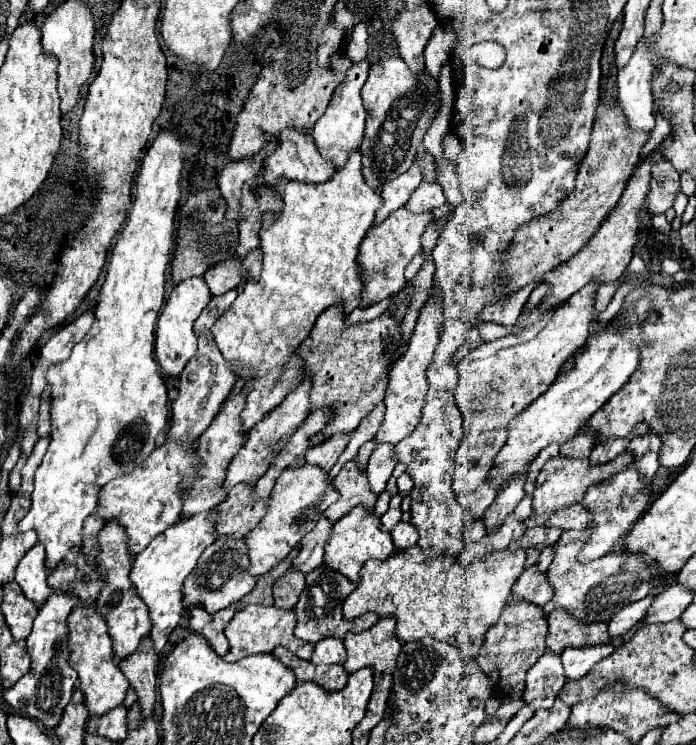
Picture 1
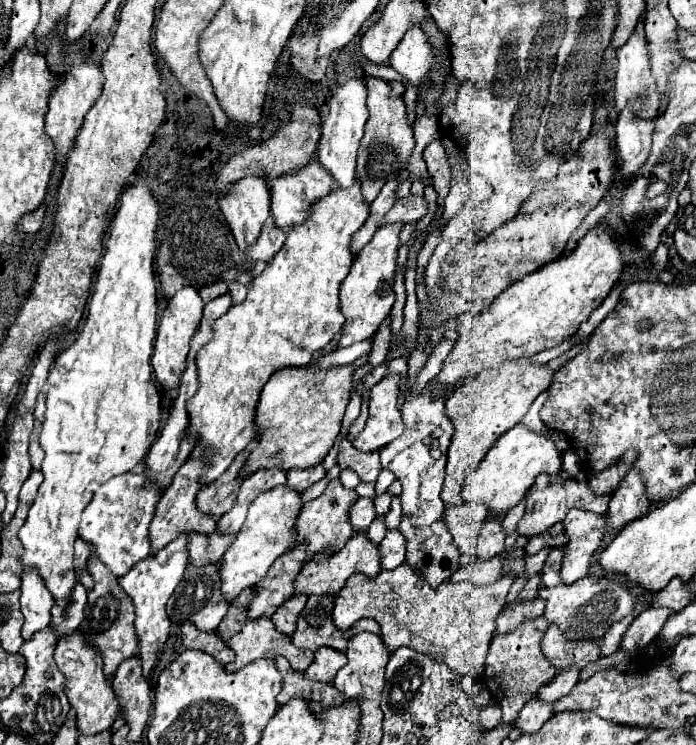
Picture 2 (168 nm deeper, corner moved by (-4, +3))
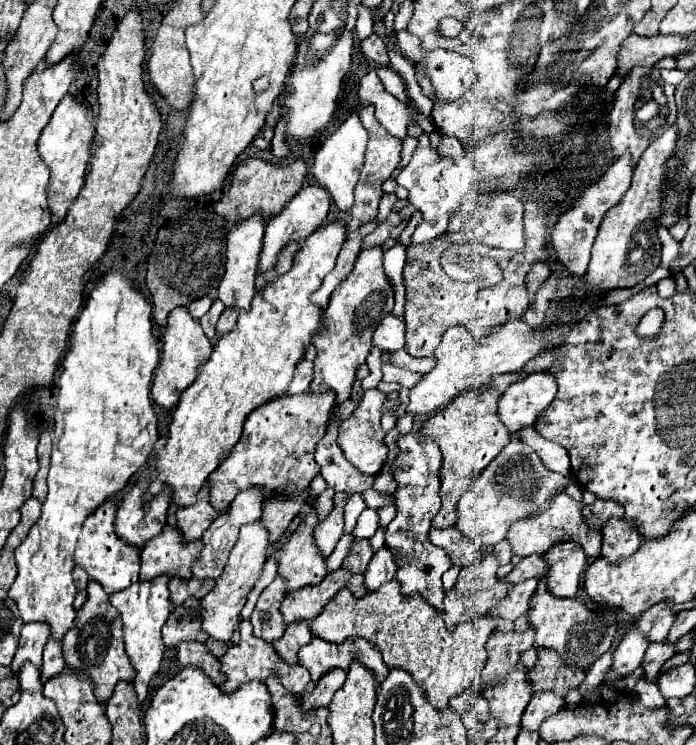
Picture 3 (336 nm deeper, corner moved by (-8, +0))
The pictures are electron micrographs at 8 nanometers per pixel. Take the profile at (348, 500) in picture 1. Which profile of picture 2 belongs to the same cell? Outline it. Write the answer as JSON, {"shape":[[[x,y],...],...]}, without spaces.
{"shape":[[[339,478],[331,480],[329,486],[325,488],[325,492],[311,500],[309,504],[303,506],[299,518],[297,518],[297,530],[299,530],[299,542],[307,540],[307,558],[313,558],[315,552],[325,552],[331,554],[333,550],[339,550],[351,536],[353,536],[353,524],[349,520],[349,510],[351,506],[359,500],[355,490],[347,490]]]}

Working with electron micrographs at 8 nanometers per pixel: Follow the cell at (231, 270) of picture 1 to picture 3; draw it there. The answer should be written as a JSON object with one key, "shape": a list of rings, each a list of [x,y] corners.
{"shape":[[[201,297],[201,299],[193,301],[187,309],[189,309],[189,315],[193,319],[199,319],[199,317],[203,317],[209,311],[209,305],[211,305],[211,299],[209,297]]]}

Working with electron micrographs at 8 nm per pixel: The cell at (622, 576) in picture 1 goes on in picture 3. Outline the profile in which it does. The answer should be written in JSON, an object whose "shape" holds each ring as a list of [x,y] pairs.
{"shape":[[[545,577],[539,581],[539,587],[535,589],[535,593],[529,601],[527,621],[529,621],[529,627],[535,629],[535,647],[537,649],[553,649],[563,659],[563,663],[579,667],[579,669],[589,669],[603,653],[607,653],[611,643],[613,643],[615,633],[619,631],[617,629],[617,611],[597,613],[597,611],[591,611],[587,605],[583,605],[575,599],[561,601],[559,597],[549,597],[549,593],[545,593]]]}

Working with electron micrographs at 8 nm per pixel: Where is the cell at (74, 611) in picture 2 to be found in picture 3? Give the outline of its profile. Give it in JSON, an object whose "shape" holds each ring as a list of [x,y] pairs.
{"shape":[[[49,639],[49,643],[45,645],[45,651],[43,651],[41,683],[49,681],[51,677],[57,677],[61,673],[61,669],[65,669],[65,661],[61,657],[61,641],[57,641],[57,645],[53,645],[53,639]]]}

